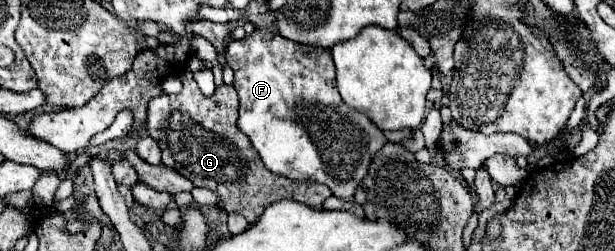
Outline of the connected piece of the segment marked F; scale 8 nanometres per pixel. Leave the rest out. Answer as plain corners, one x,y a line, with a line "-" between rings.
255,30
243,40
229,42
225,60
235,72
233,86
239,94
239,128
249,136
263,164
271,172
283,174
291,180
321,182
329,186
337,198
351,200
357,184
367,174
371,156
381,150
385,140
369,116
349,108
339,96
331,52
289,42
287,38
269,34
267,30

